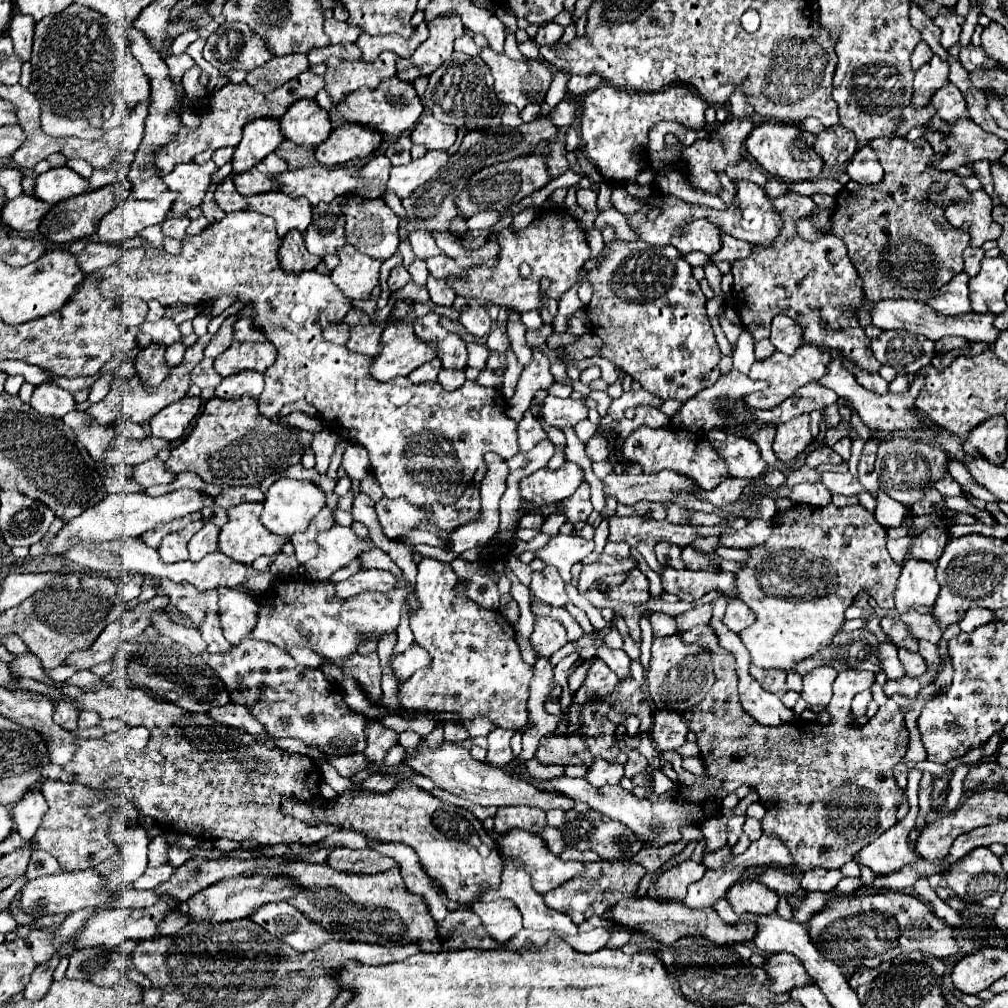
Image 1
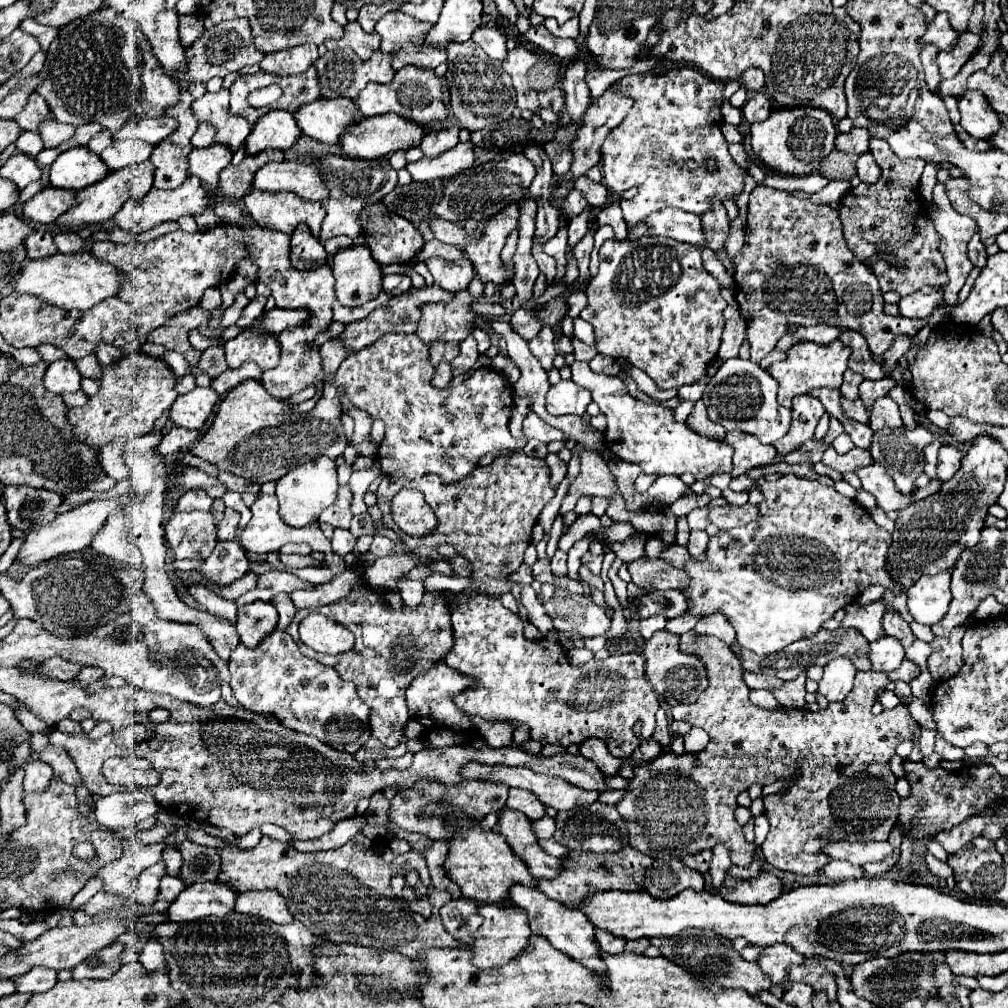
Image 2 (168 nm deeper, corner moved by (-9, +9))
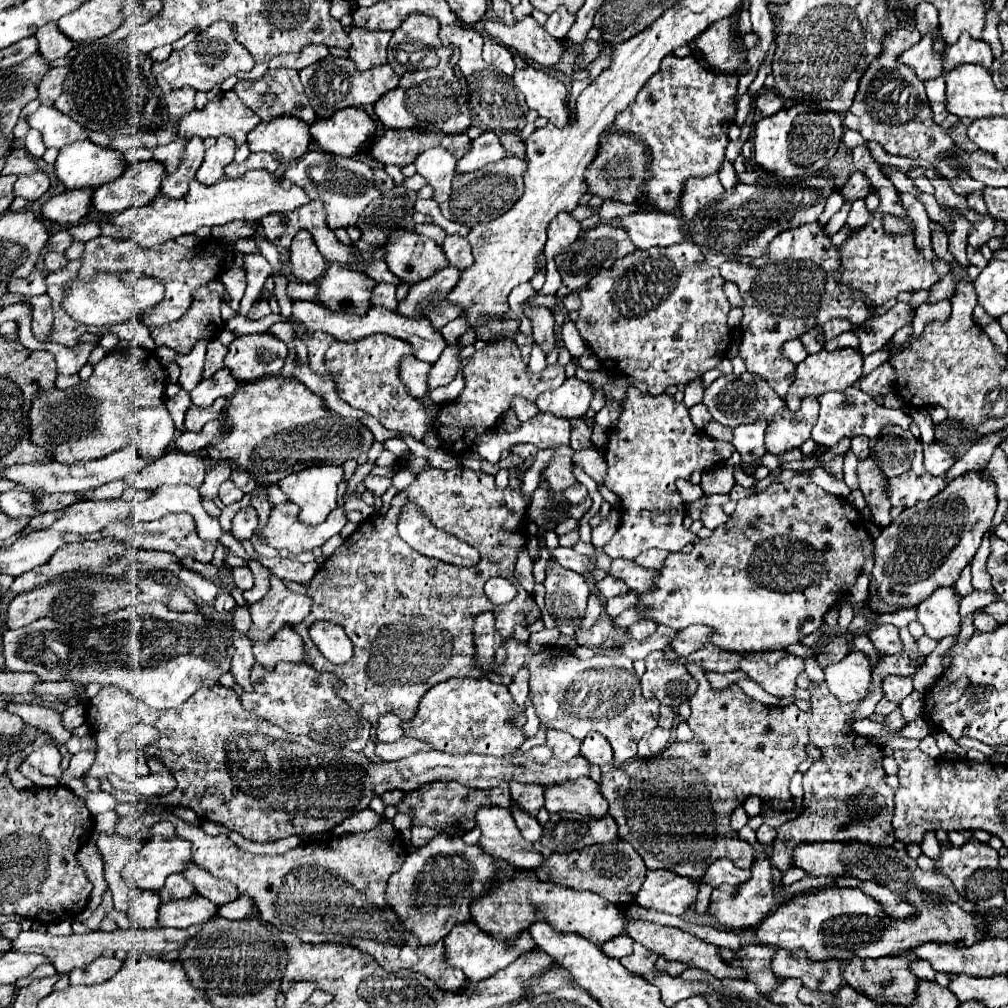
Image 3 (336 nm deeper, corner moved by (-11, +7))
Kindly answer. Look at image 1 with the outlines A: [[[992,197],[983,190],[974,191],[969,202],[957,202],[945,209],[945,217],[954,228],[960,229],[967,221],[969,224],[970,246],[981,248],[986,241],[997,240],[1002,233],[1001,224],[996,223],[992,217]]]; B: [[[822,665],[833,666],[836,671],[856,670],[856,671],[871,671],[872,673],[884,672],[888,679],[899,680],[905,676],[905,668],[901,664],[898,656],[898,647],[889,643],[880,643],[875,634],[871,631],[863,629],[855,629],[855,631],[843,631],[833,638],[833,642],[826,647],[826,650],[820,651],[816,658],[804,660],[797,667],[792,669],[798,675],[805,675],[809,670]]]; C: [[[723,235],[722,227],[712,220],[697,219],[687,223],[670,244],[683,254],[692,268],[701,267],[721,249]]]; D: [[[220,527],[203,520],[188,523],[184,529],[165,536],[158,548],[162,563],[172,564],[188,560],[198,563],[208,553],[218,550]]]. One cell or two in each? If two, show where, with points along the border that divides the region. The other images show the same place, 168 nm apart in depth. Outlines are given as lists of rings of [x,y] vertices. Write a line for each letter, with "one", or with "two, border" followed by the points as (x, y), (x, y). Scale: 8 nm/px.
A: one
B: two, border (880, 643), (878, 646), (878, 659), (882, 671)
C: two, border (683, 254), (690, 250), (696, 250), (710, 257)
D: two, border (204, 523), (188, 541), (188, 559)

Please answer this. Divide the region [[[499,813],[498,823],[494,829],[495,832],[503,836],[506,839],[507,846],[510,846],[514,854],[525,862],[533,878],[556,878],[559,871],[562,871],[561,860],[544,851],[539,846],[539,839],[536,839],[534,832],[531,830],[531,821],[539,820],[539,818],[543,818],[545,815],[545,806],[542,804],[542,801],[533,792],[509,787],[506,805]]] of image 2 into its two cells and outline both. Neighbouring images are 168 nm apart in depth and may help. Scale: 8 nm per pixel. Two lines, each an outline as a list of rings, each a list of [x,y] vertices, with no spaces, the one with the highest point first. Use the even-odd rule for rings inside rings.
[[[509,787],[506,808],[519,810],[531,821],[539,820],[545,815],[545,806],[533,792],[521,788]]]
[[[506,807],[499,813],[495,832],[503,836],[507,846],[525,862],[533,878],[556,878],[562,871],[561,860],[539,846],[539,839],[531,830],[531,820],[523,812]]]

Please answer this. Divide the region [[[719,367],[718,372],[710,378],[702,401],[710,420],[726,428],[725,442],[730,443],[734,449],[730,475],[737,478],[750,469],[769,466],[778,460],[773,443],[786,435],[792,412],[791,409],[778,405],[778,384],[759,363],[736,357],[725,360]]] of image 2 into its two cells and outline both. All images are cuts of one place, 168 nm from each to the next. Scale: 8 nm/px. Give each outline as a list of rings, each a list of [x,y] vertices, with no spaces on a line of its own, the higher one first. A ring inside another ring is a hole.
[[[740,357],[725,360],[719,367],[702,395],[710,420],[722,424],[726,431],[753,434],[766,445],[773,445],[776,440],[783,438],[790,428],[792,412],[791,409],[778,405],[779,387],[769,371],[761,368],[759,363]]]
[[[727,431],[725,442],[734,449],[733,467],[730,475],[737,478],[753,468],[769,466],[779,456],[773,445],[762,444],[753,434],[741,431]]]

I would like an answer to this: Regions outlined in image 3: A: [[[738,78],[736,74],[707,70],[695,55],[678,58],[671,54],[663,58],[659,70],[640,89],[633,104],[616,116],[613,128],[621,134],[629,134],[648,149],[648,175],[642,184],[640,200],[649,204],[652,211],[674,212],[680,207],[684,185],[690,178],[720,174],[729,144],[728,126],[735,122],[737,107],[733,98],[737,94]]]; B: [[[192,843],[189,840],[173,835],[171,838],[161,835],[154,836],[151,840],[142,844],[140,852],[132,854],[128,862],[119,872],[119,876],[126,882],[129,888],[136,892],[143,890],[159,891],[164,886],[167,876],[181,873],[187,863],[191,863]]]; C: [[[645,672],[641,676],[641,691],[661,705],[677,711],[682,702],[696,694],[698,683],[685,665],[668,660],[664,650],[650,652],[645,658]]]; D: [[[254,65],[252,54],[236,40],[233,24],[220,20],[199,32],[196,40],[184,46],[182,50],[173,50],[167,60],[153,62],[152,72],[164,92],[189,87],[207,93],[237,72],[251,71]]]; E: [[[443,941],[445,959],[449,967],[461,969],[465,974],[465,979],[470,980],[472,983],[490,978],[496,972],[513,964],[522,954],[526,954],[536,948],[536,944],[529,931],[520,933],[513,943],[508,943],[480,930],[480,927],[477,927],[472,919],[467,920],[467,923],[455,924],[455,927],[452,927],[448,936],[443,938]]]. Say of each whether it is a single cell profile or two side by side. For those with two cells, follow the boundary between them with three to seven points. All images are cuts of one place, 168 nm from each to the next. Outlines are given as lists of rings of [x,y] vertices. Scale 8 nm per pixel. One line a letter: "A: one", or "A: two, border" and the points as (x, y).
A: one
B: one
C: one
D: one
E: one

